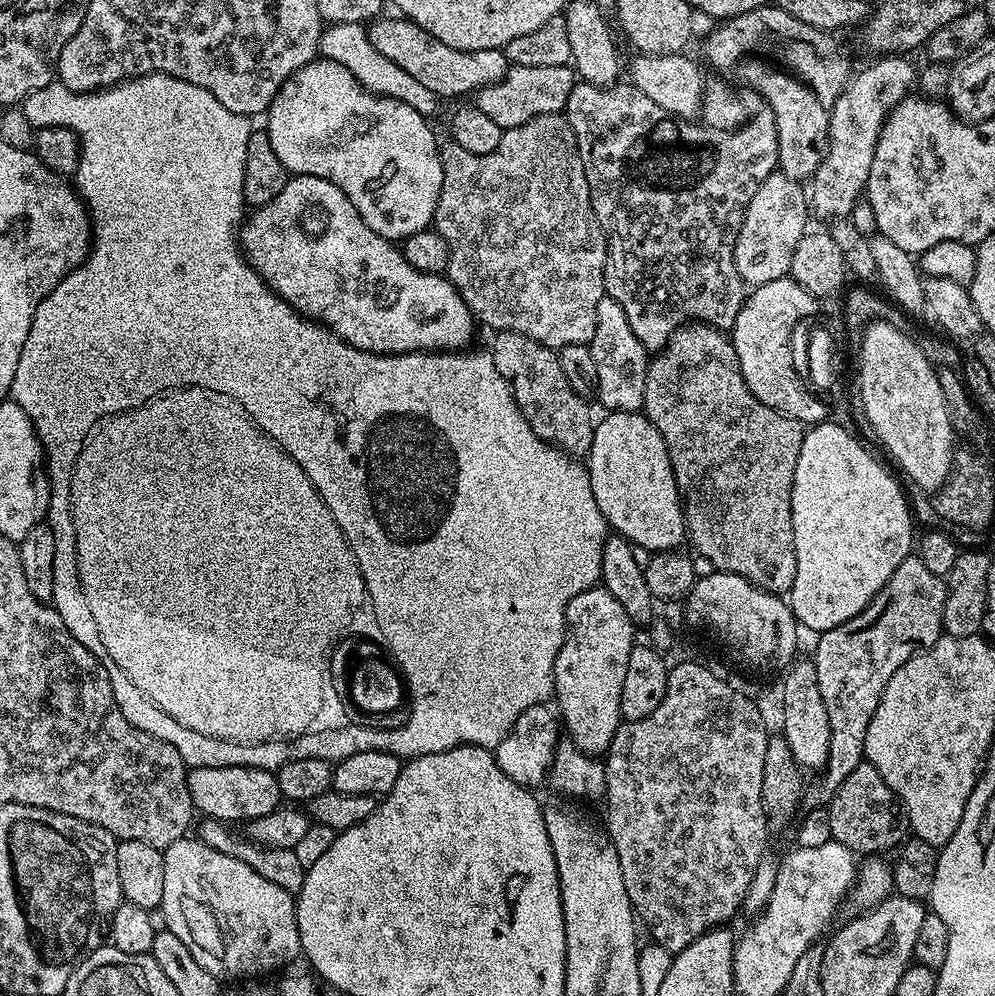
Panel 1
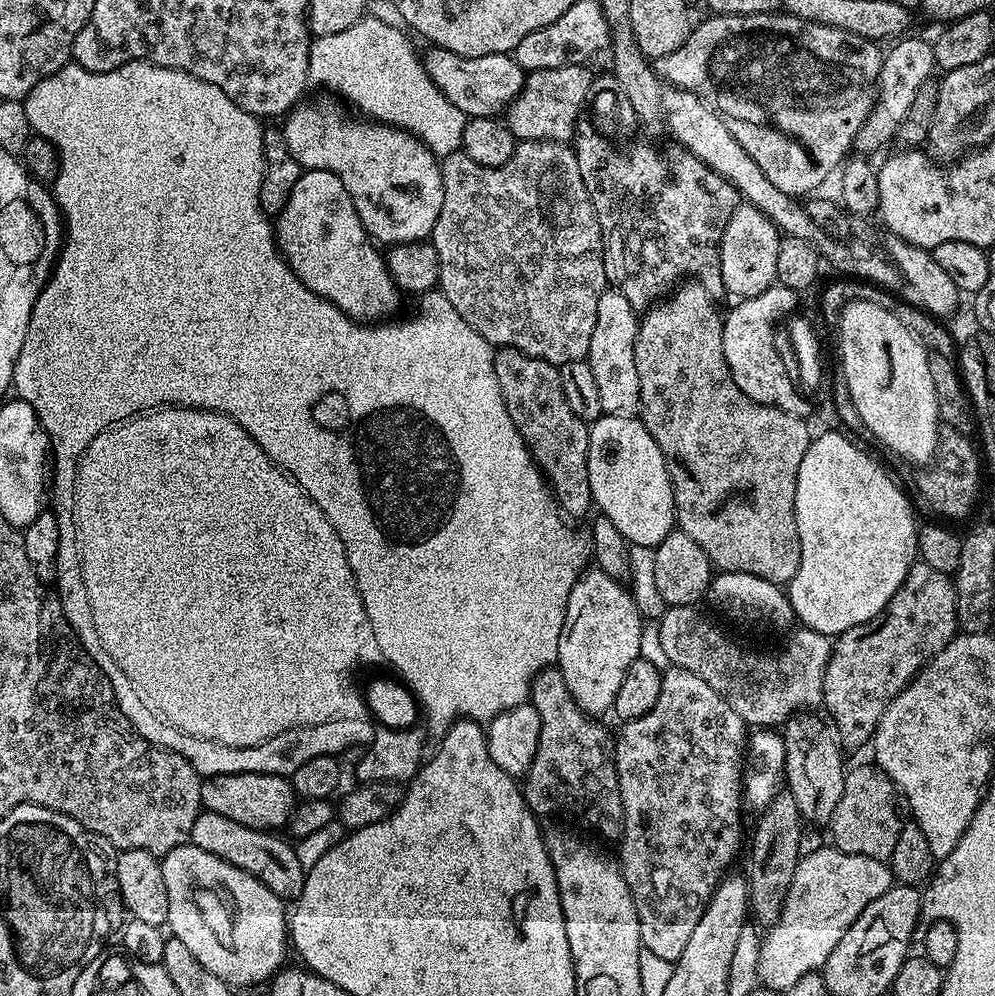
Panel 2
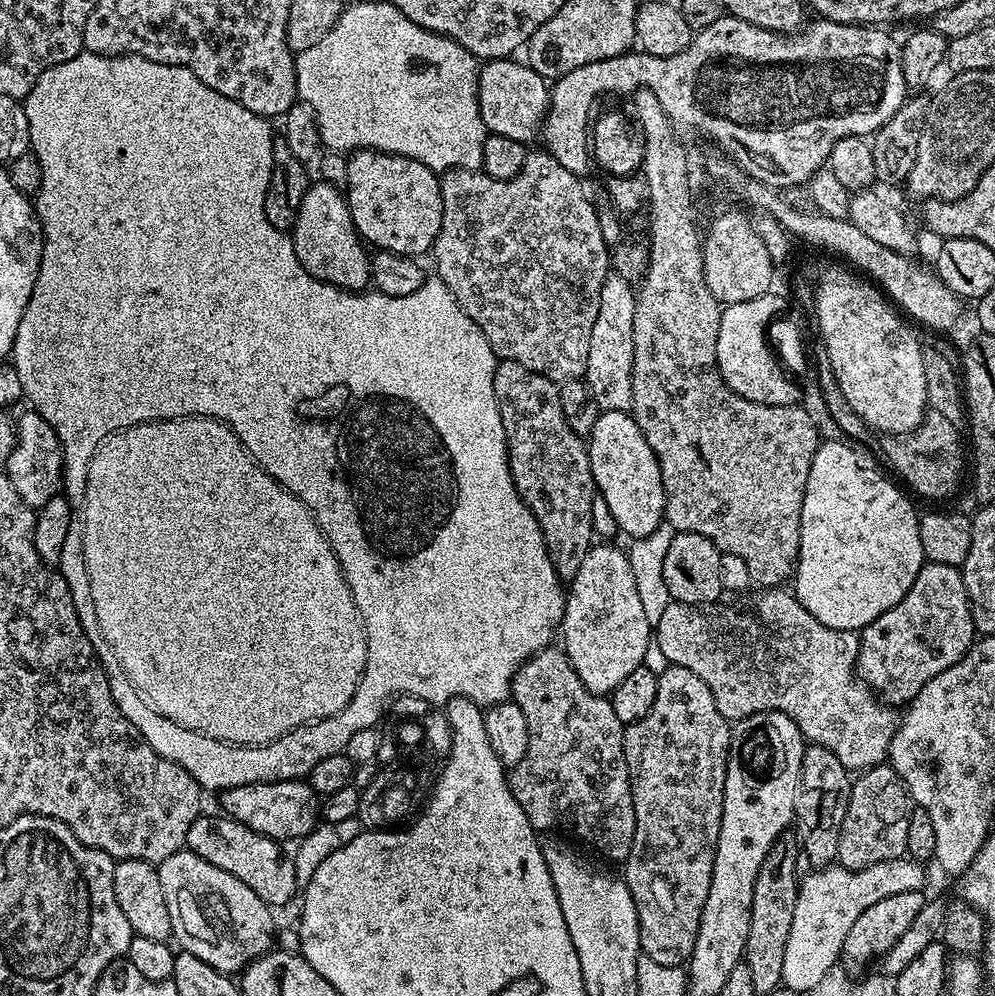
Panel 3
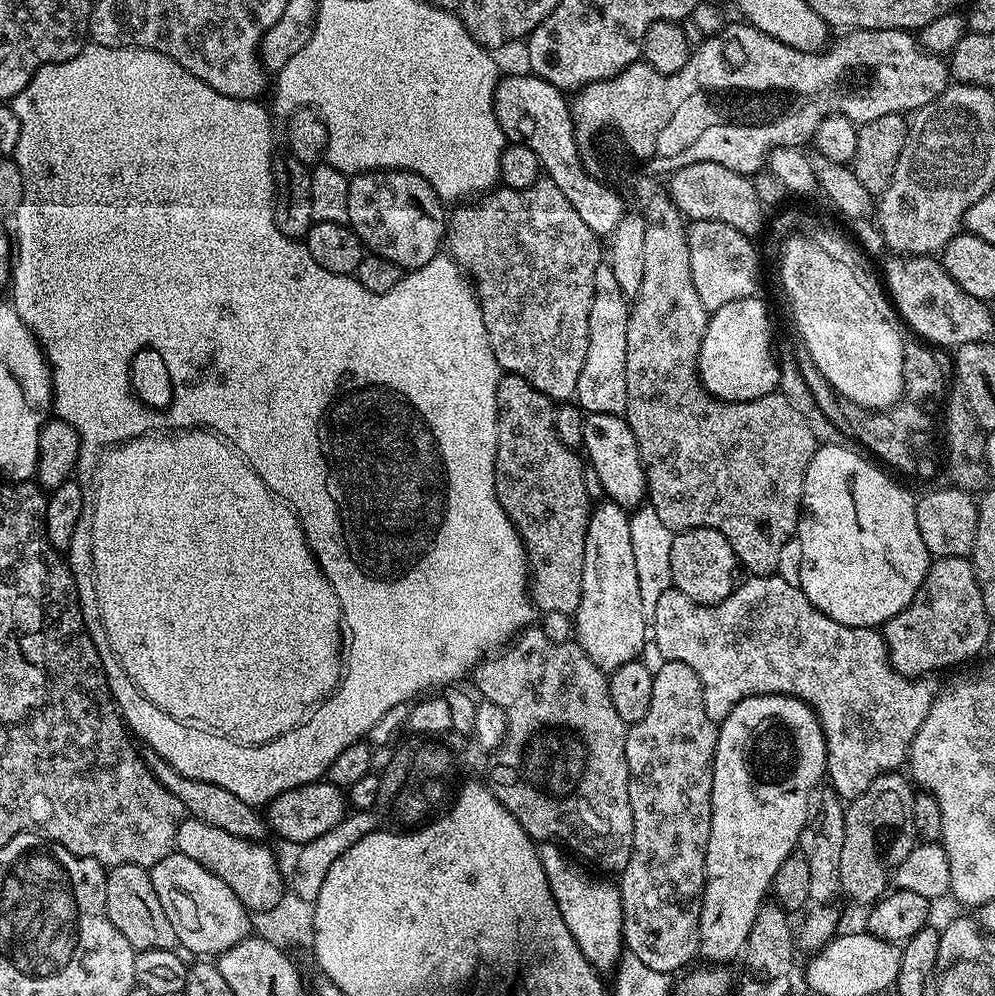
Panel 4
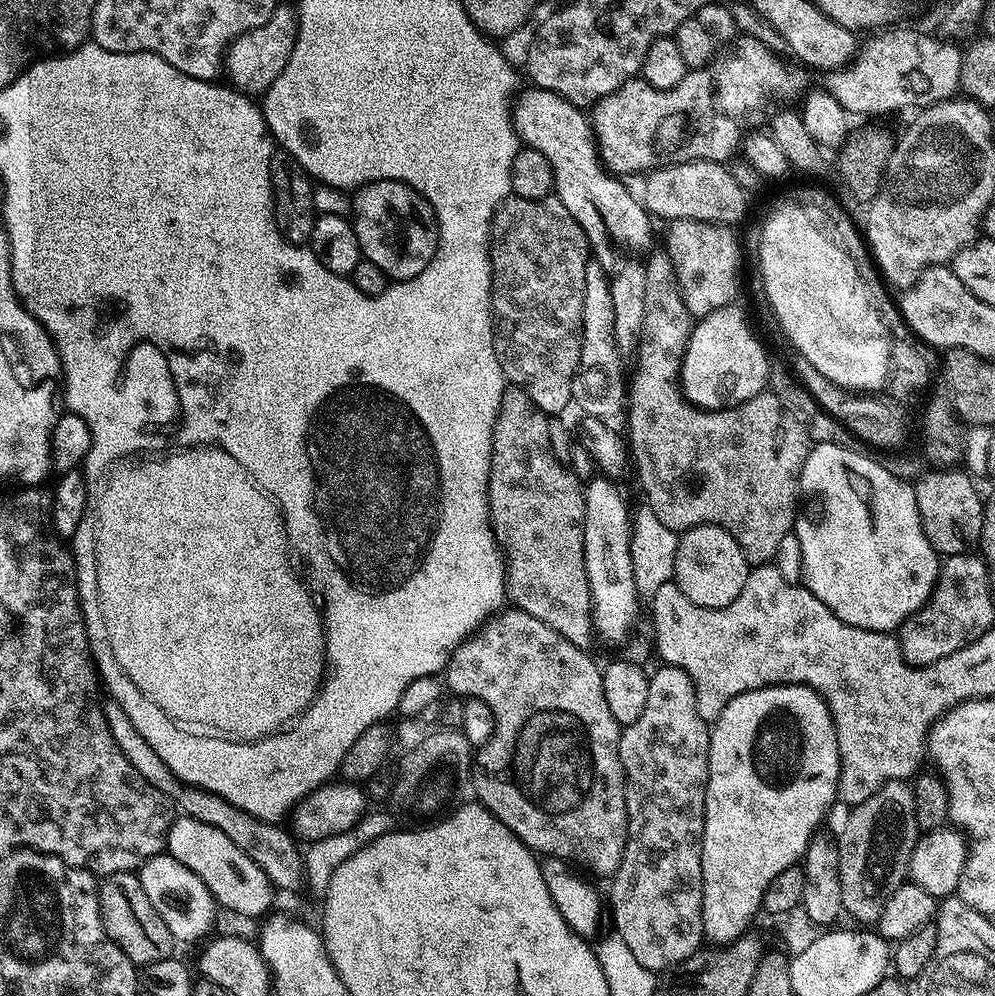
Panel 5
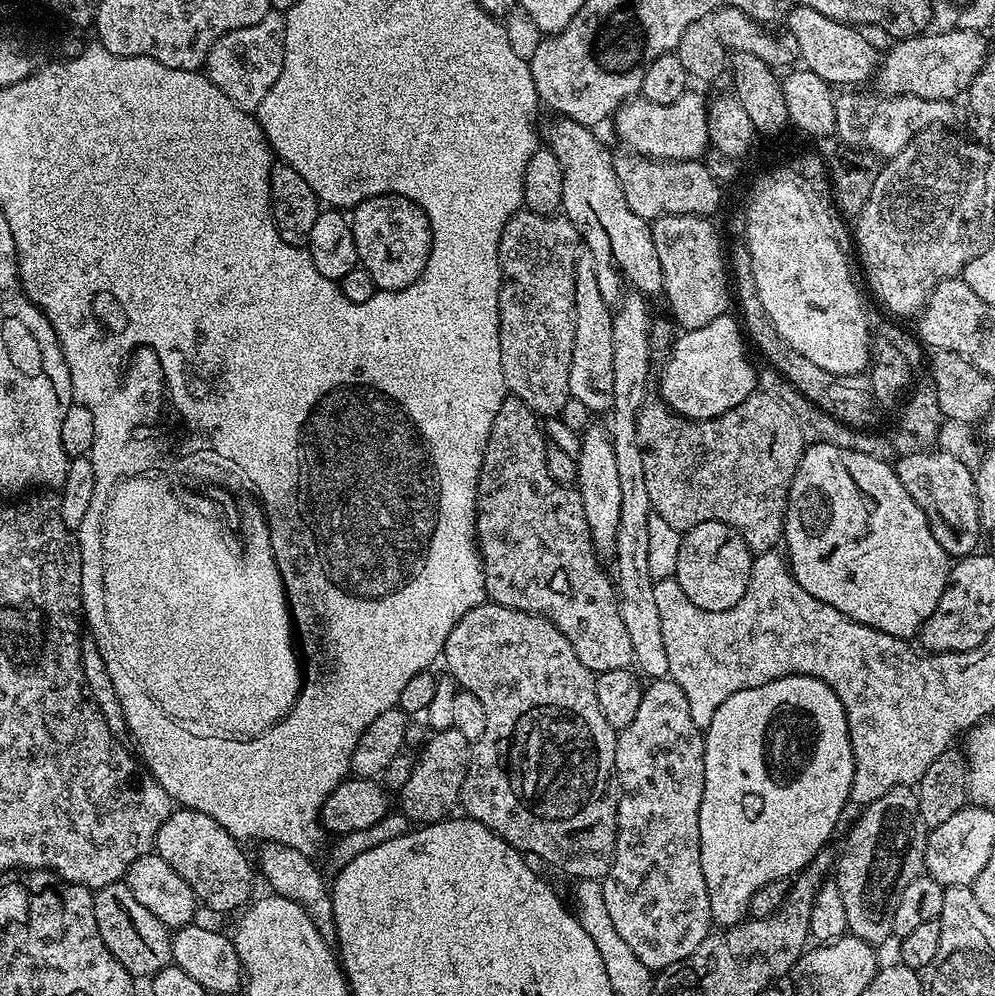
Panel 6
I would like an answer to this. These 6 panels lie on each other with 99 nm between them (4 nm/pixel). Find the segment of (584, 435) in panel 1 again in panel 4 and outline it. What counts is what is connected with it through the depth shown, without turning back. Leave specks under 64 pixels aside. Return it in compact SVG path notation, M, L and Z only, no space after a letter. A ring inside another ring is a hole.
M501 375L496 391L496 497L512 520L516 533L528 554L530 595L532 603L544 612L557 612L571 617L582 598L582 562L586 554L588 519L593 501L586 494L583 468L585 461L568 448L556 433L556 413L553 401L542 394L526 378Z

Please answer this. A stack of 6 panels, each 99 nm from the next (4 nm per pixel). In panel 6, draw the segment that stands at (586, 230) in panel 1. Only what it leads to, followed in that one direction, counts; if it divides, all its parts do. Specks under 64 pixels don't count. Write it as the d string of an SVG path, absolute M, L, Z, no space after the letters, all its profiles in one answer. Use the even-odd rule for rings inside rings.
M521 210L515 212L504 224L498 242L498 258L500 259L500 361L504 375L504 387L513 396L517 396L537 417L559 417L567 404L570 404L570 358L574 354L574 258L578 246L582 243L578 230L570 223L567 216L553 214L543 216L537 212Z

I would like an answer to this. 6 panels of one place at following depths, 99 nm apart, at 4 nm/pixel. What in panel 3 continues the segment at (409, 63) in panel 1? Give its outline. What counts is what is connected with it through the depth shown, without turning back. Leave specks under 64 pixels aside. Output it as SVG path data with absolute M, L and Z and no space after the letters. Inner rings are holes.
M516 58L507 60L486 60L480 64L478 78L478 106L482 114L485 129L493 136L514 138L518 142L531 145L532 139L541 135L544 127L544 115L548 112L548 94L550 88L543 76L539 76L526 62L520 64Z

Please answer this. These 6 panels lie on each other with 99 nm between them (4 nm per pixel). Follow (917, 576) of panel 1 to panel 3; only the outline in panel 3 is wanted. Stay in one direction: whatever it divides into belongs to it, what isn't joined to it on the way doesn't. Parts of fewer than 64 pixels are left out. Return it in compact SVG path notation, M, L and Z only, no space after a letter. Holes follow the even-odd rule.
M925 563L918 570L918 578L914 578L914 586L906 590L902 602L890 606L886 614L878 614L874 622L860 629L860 649L856 659L856 674L872 689L883 703L893 706L907 705L942 670L954 666L970 650L972 641L978 633L970 618L970 598L966 594L966 582L962 578L960 568Z

